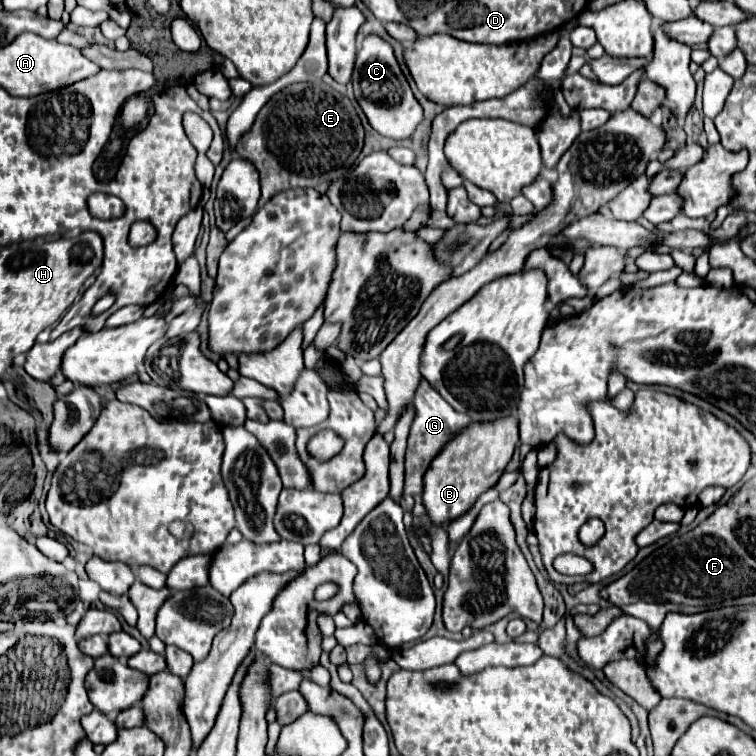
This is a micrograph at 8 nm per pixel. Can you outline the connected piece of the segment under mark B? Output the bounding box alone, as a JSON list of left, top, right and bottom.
[422,416,518,526]

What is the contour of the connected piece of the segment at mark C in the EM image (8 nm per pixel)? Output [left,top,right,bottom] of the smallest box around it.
[352,34,422,140]

